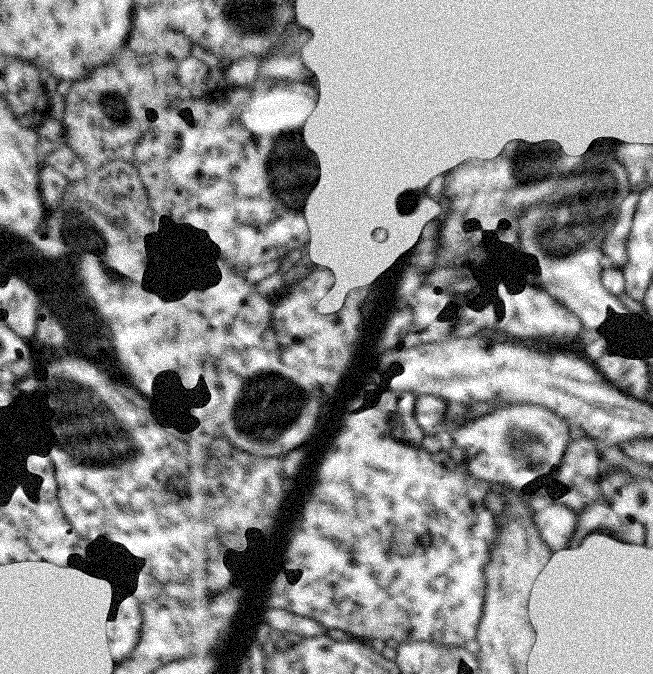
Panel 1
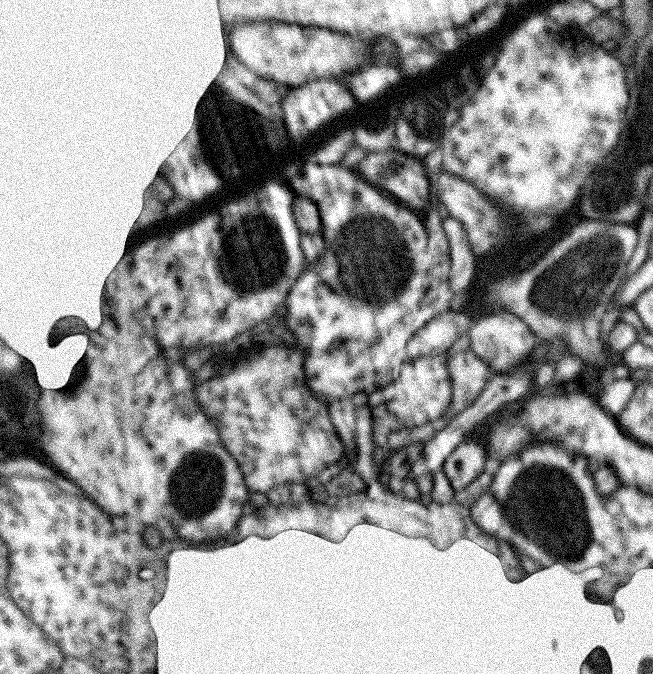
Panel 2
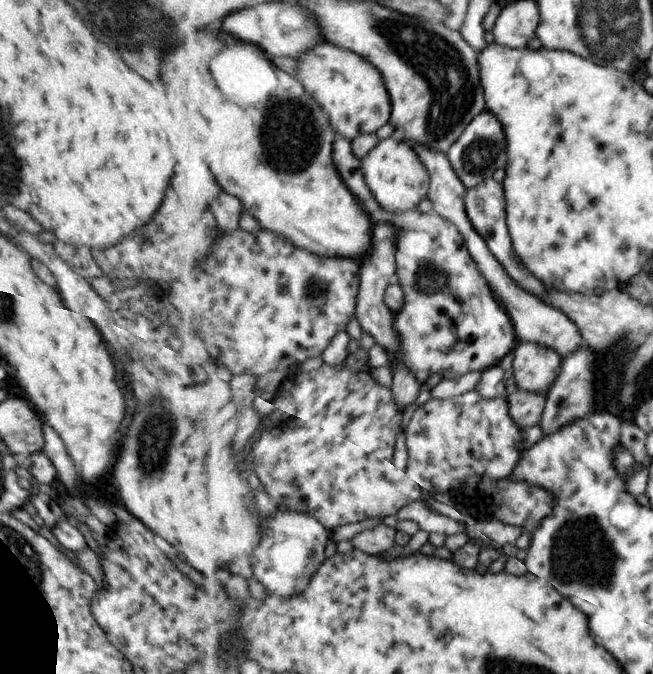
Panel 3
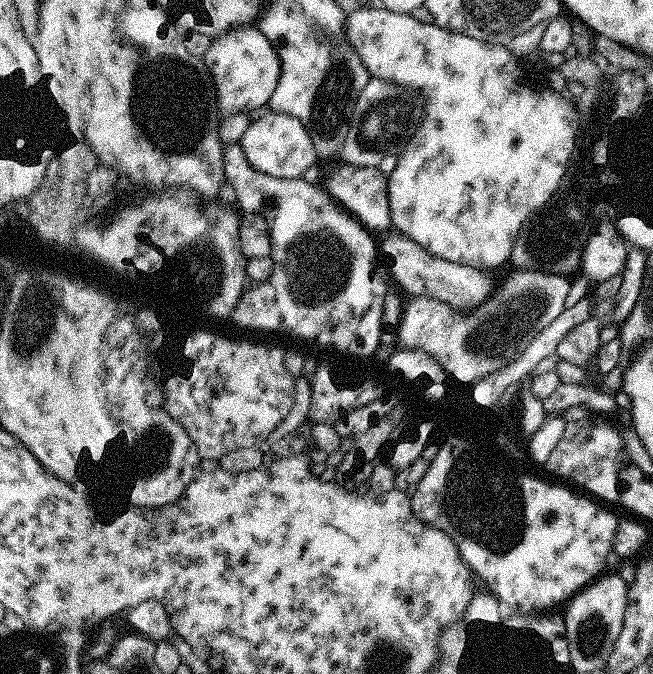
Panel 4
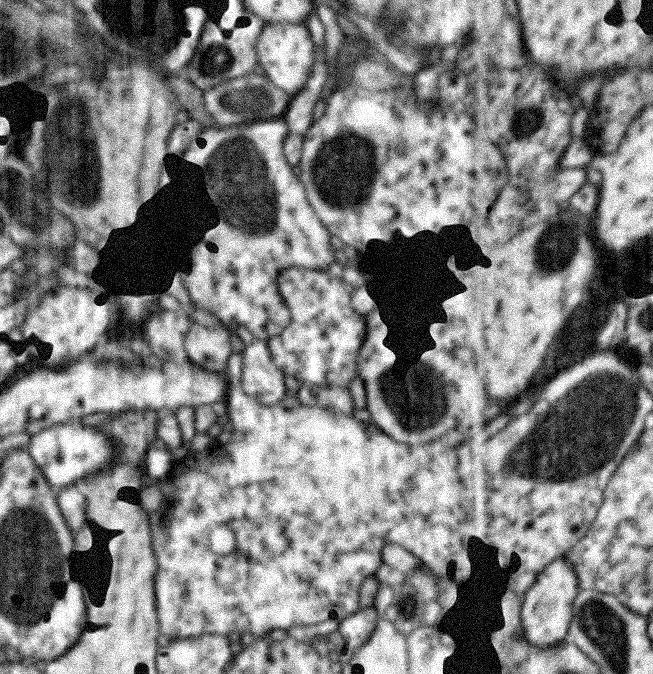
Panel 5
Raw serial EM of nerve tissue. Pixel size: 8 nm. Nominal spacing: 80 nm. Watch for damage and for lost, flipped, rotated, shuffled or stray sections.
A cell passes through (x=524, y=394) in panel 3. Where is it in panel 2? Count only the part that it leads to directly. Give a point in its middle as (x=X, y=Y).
(x=470, y=376)

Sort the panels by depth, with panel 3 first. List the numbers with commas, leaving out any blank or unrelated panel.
3, 4, 2, 1, 5

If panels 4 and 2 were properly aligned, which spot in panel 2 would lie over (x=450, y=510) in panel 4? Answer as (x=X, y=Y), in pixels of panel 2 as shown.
(x=513, y=520)

